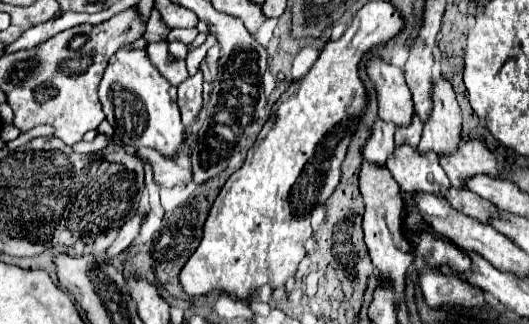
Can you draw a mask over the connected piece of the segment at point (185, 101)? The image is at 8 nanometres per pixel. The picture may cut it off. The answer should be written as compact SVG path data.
M199 69L194 78L188 78L178 86L178 106L180 106L184 126L190 126L192 122L196 122L196 116L202 112L203 83L203 74Z

